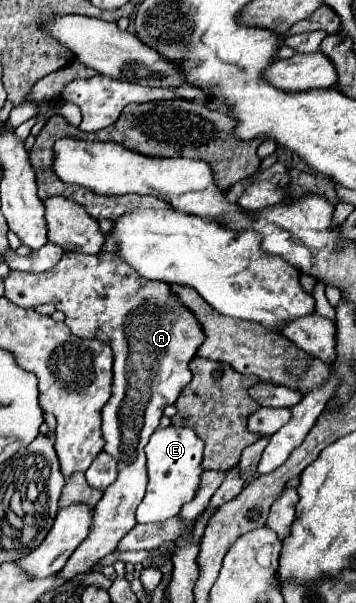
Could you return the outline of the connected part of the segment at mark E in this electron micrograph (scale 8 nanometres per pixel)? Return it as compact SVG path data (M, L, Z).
M159 428L145 446L147 454L147 492L137 508L137 522L163 522L179 514L179 508L193 500L199 488L199 476L203 472L203 440L191 428Z

